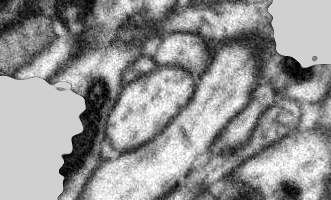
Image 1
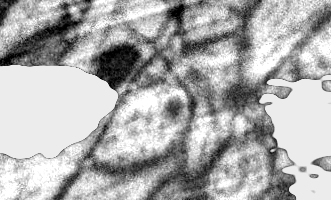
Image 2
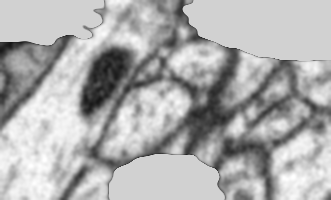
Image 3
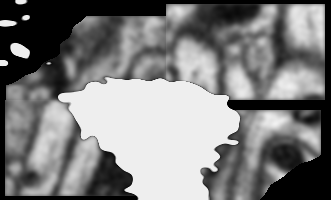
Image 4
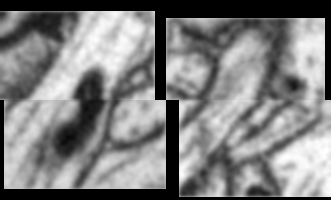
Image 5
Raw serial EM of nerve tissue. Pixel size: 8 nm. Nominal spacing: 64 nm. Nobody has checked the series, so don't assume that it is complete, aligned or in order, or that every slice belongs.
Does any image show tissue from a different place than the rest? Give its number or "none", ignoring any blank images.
none

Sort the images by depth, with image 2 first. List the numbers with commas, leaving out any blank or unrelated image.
2, 3, 5, 1, 4

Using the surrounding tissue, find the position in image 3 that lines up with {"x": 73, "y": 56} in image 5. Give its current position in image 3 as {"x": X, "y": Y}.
{"x": 84, "y": 45}

